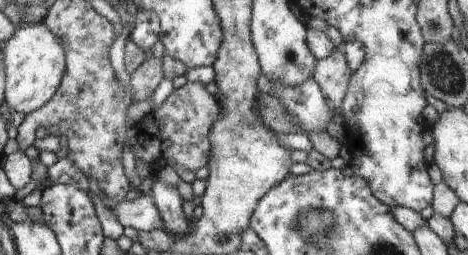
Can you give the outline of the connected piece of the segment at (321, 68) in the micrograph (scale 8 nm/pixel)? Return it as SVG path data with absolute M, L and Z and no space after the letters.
M340 48L333 49L333 52L316 60L314 68L314 79L317 80L329 110L339 111L345 98L351 78L352 70L346 61L345 53Z

